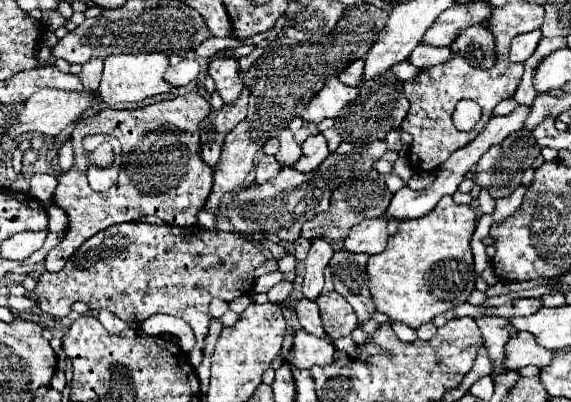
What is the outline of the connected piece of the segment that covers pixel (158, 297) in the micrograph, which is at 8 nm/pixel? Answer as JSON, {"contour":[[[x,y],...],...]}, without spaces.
{"contour":[[[125,222],[91,236],[61,272],[43,276],[43,282],[39,276],[37,288],[27,290],[25,296],[55,318],[67,316],[75,302],[85,302],[89,310],[107,308],[125,322],[143,322],[153,314],[179,316],[193,328],[197,344],[187,358],[199,366],[209,334],[209,302],[213,298],[231,302],[253,292],[253,272],[265,260],[265,254],[251,240],[233,232]]]}

